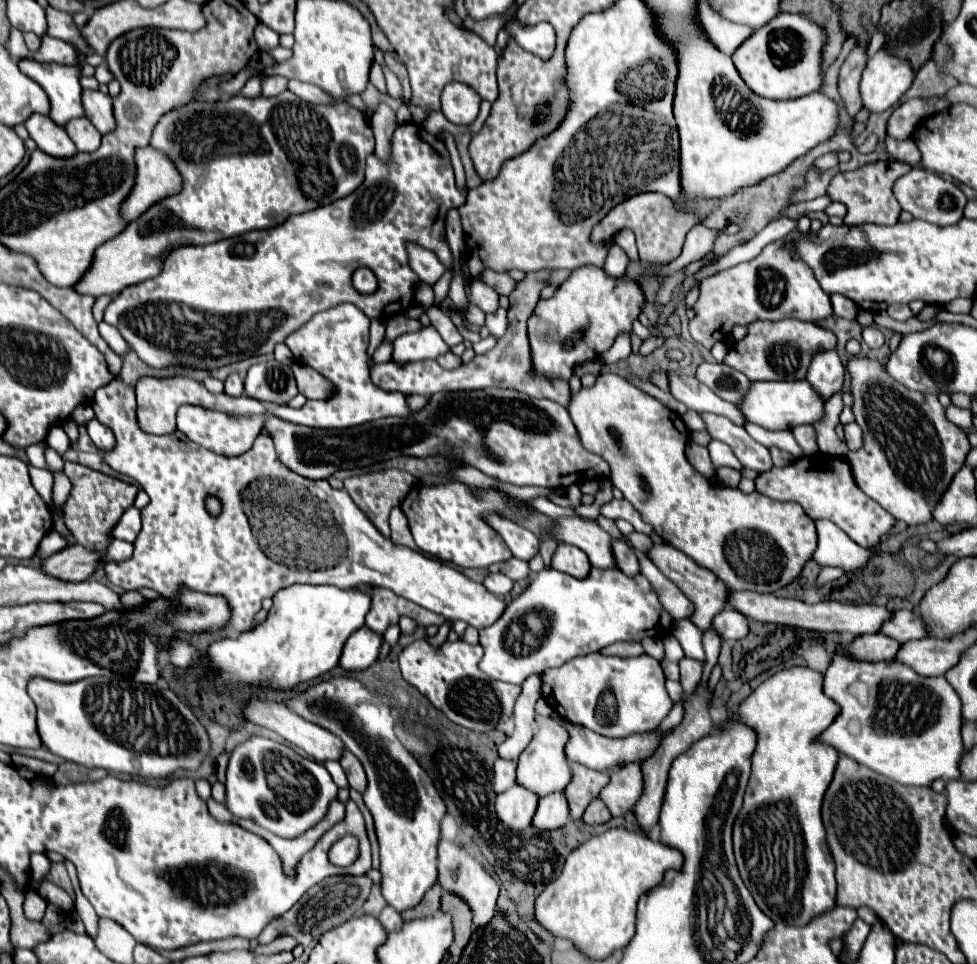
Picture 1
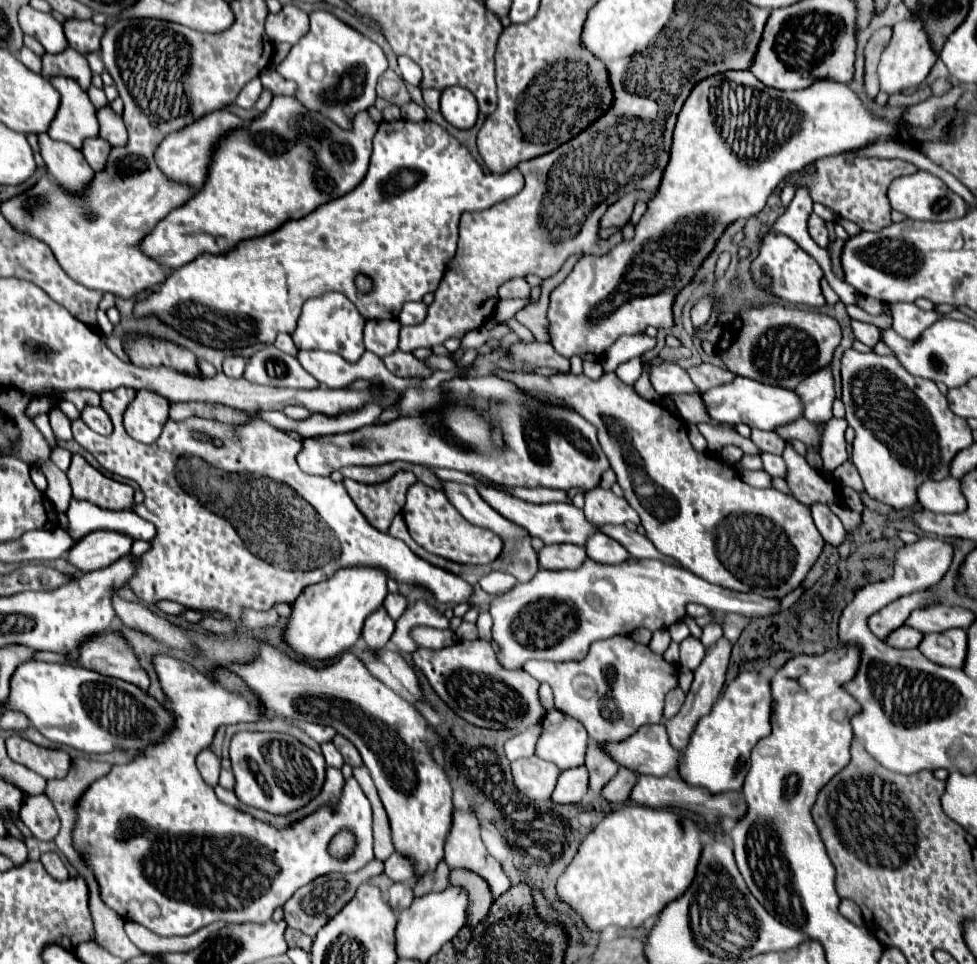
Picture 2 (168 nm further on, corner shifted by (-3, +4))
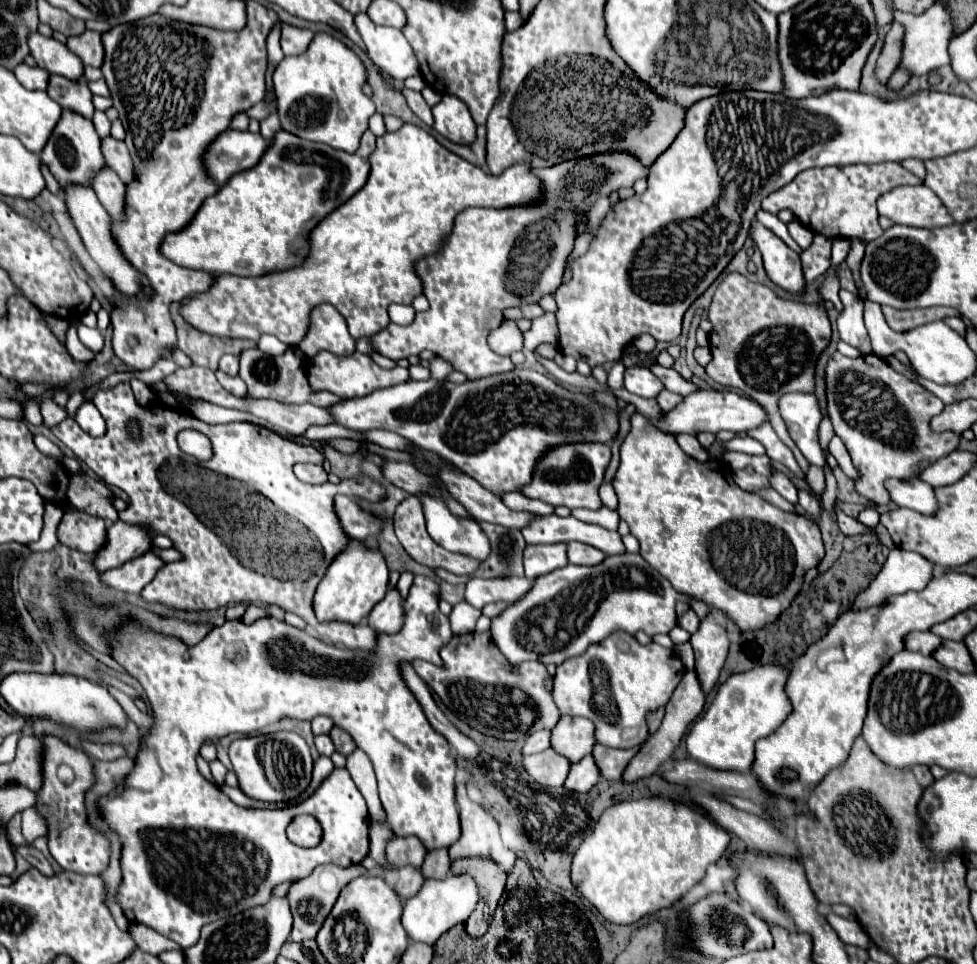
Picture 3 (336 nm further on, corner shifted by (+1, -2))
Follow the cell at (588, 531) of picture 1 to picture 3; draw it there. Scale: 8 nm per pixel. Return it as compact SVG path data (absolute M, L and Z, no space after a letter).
M440 468L438 476L446 484L448 492L456 500L460 500L466 506L466 510L470 510L474 520L478 520L478 522L484 520L484 522L500 524L504 528L522 530L536 518L536 514L532 514L532 512L510 510L496 494L492 494L482 484L478 484L474 478L462 474L458 470Z

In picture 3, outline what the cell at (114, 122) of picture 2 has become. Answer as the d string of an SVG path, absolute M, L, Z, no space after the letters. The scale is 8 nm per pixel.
M106 136L102 138L102 154L106 164L120 176L120 180L128 184L132 180L132 160L126 144L114 136Z

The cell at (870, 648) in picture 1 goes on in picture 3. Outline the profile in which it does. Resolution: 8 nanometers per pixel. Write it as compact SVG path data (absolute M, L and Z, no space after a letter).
M930 630L926 632L910 632L904 638L904 648L912 650L912 652L920 652L924 656L930 656L938 646L940 646L942 638L936 638L936 634L932 634Z

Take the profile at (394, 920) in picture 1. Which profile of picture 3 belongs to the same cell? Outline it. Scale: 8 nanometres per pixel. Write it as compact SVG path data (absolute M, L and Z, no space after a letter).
M400 868L398 870L398 876L396 876L396 882L394 882L394 892L402 898L402 902L404 900L408 900L408 898L412 898L418 890L420 890L420 886L424 884L424 878L422 878L422 874L420 874L420 870L416 870L416 868Z

